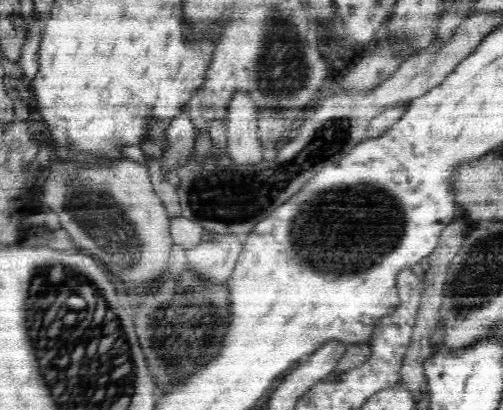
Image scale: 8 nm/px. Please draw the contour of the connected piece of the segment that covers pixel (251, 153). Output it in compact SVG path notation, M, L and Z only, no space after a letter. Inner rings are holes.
M236 91L228 105L227 147L231 162L236 165L260 163L262 147L258 138L258 109L243 91Z

